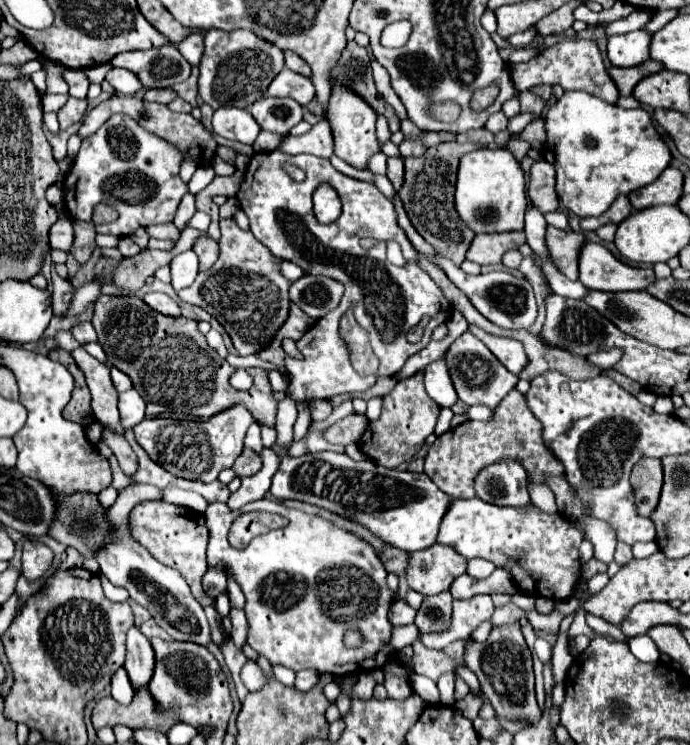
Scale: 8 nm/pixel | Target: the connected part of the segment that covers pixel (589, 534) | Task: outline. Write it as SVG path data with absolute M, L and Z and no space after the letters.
M569 517L571 521L577 521L581 525L581 529L585 529L585 539L593 543L595 549L595 557L603 563L611 563L613 561L613 551L615 551L615 533L611 531L611 527L595 517Z

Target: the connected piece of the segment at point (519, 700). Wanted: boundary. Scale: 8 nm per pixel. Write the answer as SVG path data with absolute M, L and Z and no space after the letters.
M501 625L493 627L489 639L485 643L467 641L465 667L469 667L479 683L485 699L493 705L493 709L507 719L525 719L525 721L539 721L541 709L535 701L535 677L533 677L533 657L521 633L521 625Z

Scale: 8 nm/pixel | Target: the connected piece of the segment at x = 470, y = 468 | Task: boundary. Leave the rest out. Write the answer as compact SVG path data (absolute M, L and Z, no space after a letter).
M515 389L507 393L507 397L493 411L489 421L465 421L455 429L449 429L429 447L425 457L425 473L437 483L443 493L453 499L473 499L475 489L473 481L485 465L501 459L517 459L527 471L531 483L545 485L549 477L557 477L563 473L563 465L557 457L543 445L541 439L541 423L529 411L525 397Z

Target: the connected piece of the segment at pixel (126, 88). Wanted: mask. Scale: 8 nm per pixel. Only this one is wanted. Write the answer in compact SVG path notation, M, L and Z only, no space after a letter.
M113 67L111 71L107 71L105 79L111 83L111 87L117 93L123 93L123 95L133 95L133 93L137 93L141 89L141 81L127 69Z

